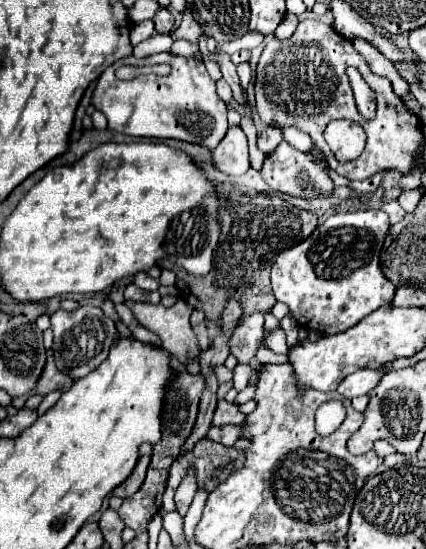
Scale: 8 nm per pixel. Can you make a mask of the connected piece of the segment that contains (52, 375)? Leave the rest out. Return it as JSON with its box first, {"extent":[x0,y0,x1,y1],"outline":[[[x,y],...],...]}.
{"extent":[32,350,74,396],"outline":[[[47,350],[46,356],[46,366],[44,366],[42,378],[38,380],[38,386],[36,386],[36,390],[32,390],[32,394],[46,396],[46,394],[52,392],[52,390],[66,392],[66,390],[74,384],[74,380],[72,380],[70,376],[62,374],[62,372],[56,368],[52,350]]]}

